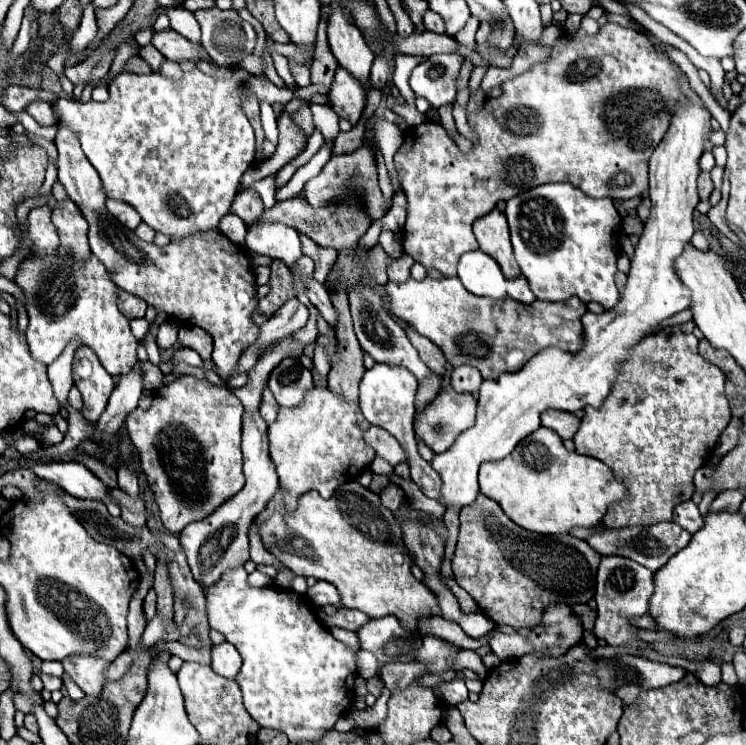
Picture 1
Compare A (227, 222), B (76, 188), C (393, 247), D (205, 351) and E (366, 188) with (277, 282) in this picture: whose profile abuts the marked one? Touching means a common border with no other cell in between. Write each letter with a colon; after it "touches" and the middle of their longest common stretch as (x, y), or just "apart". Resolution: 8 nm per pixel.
A: apart
B: touches (255, 309)
C: apart
D: apart
E: apart

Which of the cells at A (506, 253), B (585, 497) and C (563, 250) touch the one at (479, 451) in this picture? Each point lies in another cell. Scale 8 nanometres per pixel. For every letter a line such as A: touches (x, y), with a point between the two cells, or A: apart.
A: apart
B: touches (482, 464)
C: touches (616, 304)

